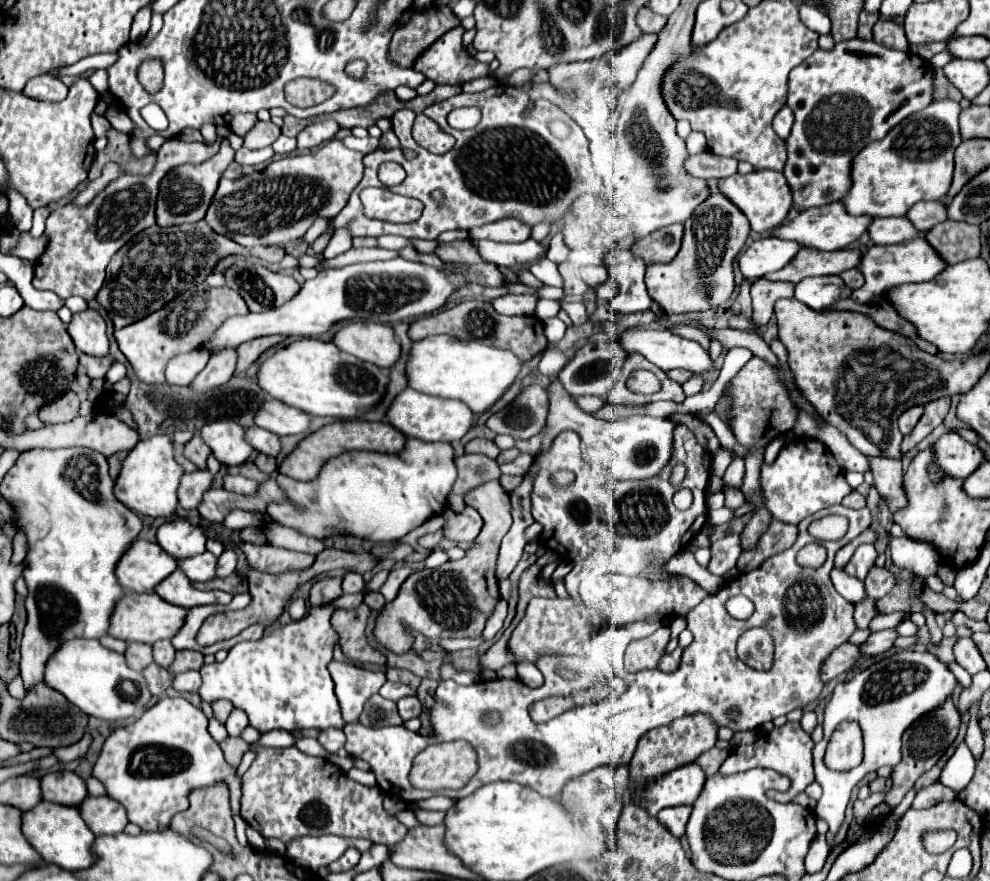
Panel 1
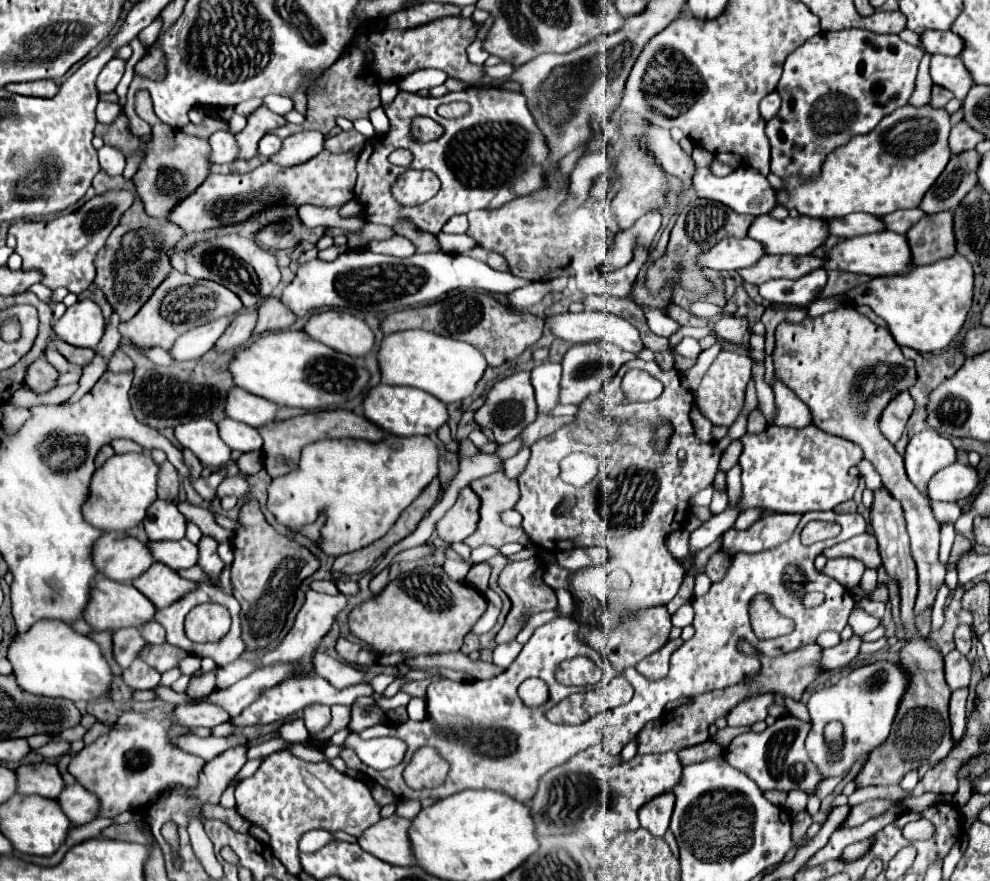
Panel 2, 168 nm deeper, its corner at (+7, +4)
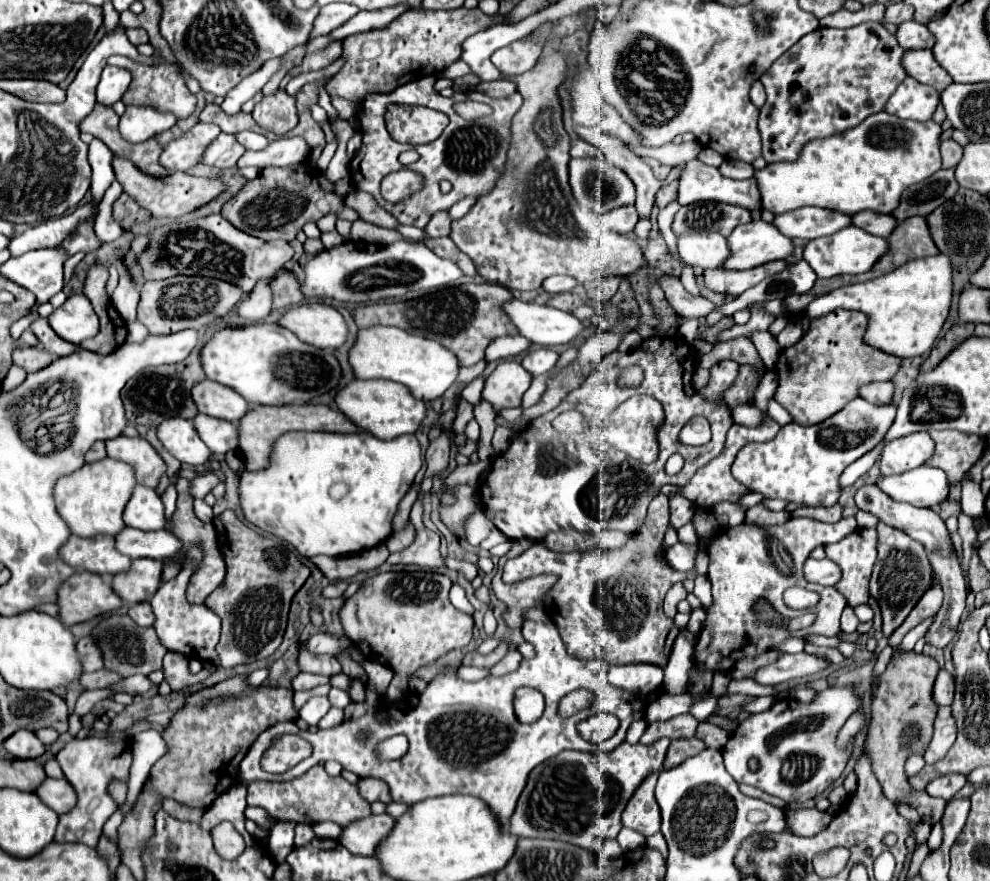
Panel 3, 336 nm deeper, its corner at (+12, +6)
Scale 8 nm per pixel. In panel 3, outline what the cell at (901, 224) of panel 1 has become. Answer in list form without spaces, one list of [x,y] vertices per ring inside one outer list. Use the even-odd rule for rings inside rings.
[[[800,207],[798,211],[788,211],[774,217],[774,227],[794,239],[818,239],[826,235],[834,235],[836,231],[850,225],[850,217],[838,211],[826,211],[822,207]]]

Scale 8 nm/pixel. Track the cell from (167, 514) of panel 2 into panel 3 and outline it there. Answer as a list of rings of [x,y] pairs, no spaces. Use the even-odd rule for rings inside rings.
[[[134,485],[132,495],[124,507],[122,519],[128,527],[136,527],[142,531],[158,531],[164,529],[164,505],[160,495],[142,485]]]

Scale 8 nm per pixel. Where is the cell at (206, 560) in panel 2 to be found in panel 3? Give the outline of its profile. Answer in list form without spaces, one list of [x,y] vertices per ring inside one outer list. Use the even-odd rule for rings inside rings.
[[[198,549],[192,551],[192,559],[186,561],[184,569],[170,581],[162,583],[150,605],[152,605],[152,611],[156,615],[154,619],[154,629],[162,641],[162,645],[168,649],[168,651],[176,651],[176,653],[182,653],[186,655],[188,659],[200,659],[200,661],[216,661],[218,653],[216,653],[216,643],[220,639],[220,619],[218,615],[214,615],[214,611],[210,611],[206,605],[190,605],[186,603],[186,597],[184,597],[184,591],[186,591],[186,583],[190,579],[190,575],[194,573],[194,567],[196,563],[200,561],[202,553]]]

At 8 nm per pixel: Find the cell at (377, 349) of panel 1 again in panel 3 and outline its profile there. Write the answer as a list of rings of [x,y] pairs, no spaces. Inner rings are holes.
[[[304,303],[288,309],[278,325],[292,331],[300,341],[320,347],[336,349],[346,341],[346,323],[342,315],[324,303]]]

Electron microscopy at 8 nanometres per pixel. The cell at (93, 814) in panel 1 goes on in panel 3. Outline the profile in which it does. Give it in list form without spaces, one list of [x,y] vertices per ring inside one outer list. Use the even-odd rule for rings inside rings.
[[[46,777],[38,785],[38,791],[34,791],[34,793],[40,797],[42,803],[46,803],[56,813],[66,813],[76,803],[74,789],[70,787],[70,783],[66,779],[50,779],[50,777]]]

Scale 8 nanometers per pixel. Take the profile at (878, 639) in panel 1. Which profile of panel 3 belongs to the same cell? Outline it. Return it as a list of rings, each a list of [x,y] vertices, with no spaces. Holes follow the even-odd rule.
[[[808,653],[780,655],[776,659],[776,663],[760,667],[752,679],[760,685],[778,685],[778,683],[786,683],[786,681],[792,681],[798,677],[814,675],[826,667],[828,667],[828,663],[824,659],[812,657]]]

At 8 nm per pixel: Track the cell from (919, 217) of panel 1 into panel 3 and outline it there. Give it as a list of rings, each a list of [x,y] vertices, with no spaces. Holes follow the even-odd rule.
[[[860,211],[858,215],[852,215],[852,225],[868,231],[870,235],[888,237],[896,225],[896,219],[892,215],[878,215],[874,211]]]

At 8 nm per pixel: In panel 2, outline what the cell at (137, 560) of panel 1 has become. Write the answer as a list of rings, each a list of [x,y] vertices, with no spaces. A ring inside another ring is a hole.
[[[123,531],[105,533],[93,549],[93,565],[97,571],[117,583],[131,583],[153,563],[155,559],[147,543],[141,543]]]

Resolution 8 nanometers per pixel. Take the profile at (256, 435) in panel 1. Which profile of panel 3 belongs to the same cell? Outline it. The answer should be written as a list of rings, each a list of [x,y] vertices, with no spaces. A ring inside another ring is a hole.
[[[198,413],[194,419],[194,429],[198,433],[198,437],[206,443],[206,447],[214,453],[214,455],[224,455],[228,451],[238,449],[238,429],[236,423],[230,421],[222,421],[210,415],[202,415]]]

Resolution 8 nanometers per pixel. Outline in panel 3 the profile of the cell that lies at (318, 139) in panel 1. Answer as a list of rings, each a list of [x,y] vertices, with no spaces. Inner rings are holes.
[[[282,137],[278,141],[272,141],[266,149],[262,151],[246,151],[240,159],[238,159],[238,167],[288,167],[294,163],[300,163],[302,159],[306,159],[306,155],[310,153],[306,141],[302,137]]]

